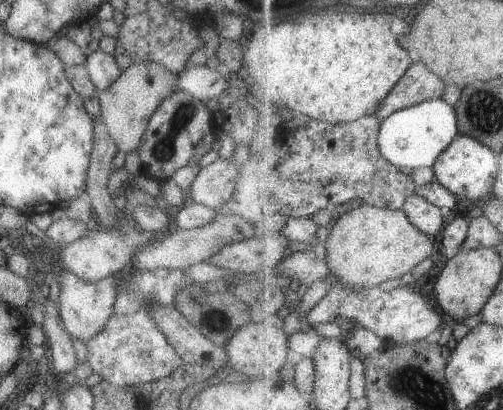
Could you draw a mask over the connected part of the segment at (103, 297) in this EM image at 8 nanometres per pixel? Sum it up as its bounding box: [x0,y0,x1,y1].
[59,267,117,342]

